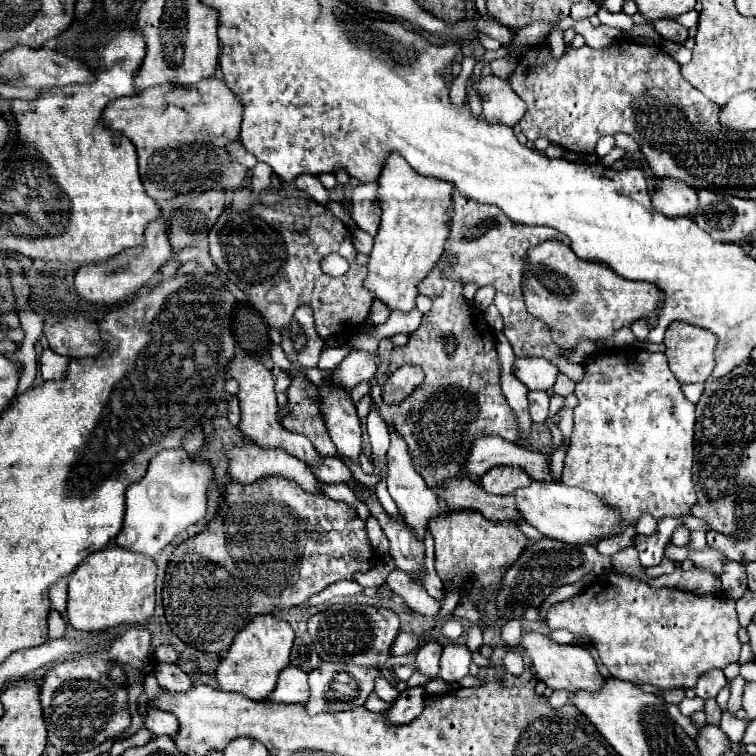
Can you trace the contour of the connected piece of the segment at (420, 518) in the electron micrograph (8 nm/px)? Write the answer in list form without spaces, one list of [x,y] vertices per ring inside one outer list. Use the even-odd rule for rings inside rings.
[[[393,428],[389,430],[389,434],[391,434],[391,446],[389,446],[389,452],[387,452],[387,462],[389,462],[387,488],[389,488],[389,494],[391,494],[391,498],[395,500],[395,504],[399,508],[399,514],[403,516],[405,524],[415,528],[419,538],[423,538],[425,530],[427,530],[427,520],[441,514],[443,510],[439,506],[439,500],[437,500],[435,492],[431,488],[427,488],[427,484],[423,482],[423,476],[415,470],[409,448],[407,448],[407,442]]]

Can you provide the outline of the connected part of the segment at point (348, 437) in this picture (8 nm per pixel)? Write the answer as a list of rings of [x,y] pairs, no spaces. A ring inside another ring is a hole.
[[[325,384],[321,386],[321,398],[325,398],[325,402],[321,402],[323,416],[327,418],[327,428],[331,440],[337,446],[337,452],[343,460],[359,464],[363,450],[363,430],[349,394],[345,390],[335,390],[331,384]]]

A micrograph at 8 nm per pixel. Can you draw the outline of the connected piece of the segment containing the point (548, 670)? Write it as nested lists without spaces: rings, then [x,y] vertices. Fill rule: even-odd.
[[[539,632],[523,634],[521,646],[523,646],[523,652],[531,658],[533,668],[539,674],[539,680],[543,680],[553,690],[567,690],[571,694],[575,690],[595,692],[603,684],[603,676],[599,674],[595,660],[591,658],[591,654],[585,648],[569,646],[569,644],[555,644],[551,638],[547,638]]]

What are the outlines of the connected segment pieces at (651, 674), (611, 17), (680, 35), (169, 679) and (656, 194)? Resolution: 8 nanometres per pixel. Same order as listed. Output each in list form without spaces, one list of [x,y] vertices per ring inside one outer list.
[[[617,572],[599,576],[581,594],[553,604],[547,612],[545,624],[549,628],[565,628],[575,636],[587,638],[597,648],[601,662],[609,668],[611,676],[635,684],[655,684],[661,690],[693,688],[701,674],[711,668],[725,668],[727,664],[737,662],[741,652],[741,642],[737,638],[739,620],[735,612],[735,600],[713,594],[699,596],[677,588],[653,588],[639,578]]]
[[[603,6],[597,10],[597,16],[599,16],[601,24],[615,26],[615,28],[627,32],[627,34],[629,34],[629,32],[633,30],[633,26],[635,26],[635,22],[633,22],[633,18],[631,18],[629,14],[625,14],[625,12],[617,12],[617,14],[613,14],[613,12],[605,10],[605,7]]]
[[[661,18],[661,20],[655,20],[653,22],[653,28],[661,34],[661,38],[665,40],[675,40],[675,42],[685,42],[687,40],[687,28],[677,24],[675,20],[667,20],[667,18]]]
[[[155,664],[155,676],[159,686],[171,692],[187,692],[193,686],[191,678],[177,664]]]
[[[663,178],[653,188],[651,202],[655,210],[667,218],[693,218],[699,206],[699,196],[695,188],[683,186],[681,182],[671,182],[671,178]]]

